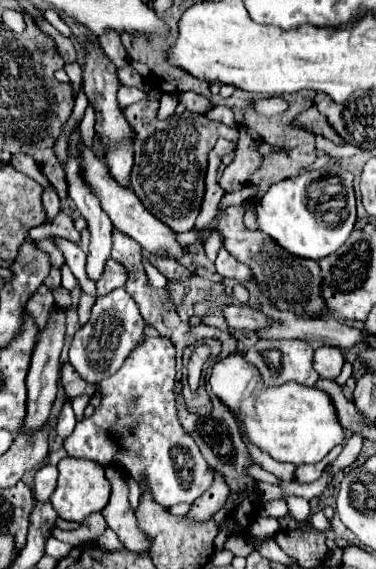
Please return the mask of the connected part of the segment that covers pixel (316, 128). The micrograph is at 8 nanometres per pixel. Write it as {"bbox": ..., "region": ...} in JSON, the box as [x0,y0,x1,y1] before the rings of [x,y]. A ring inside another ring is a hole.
{"bbox":[295,107,345,145],"region":[[[311,107],[309,111],[301,113],[301,115],[297,117],[295,125],[297,125],[297,127],[305,127],[307,131],[311,131],[311,133],[315,133],[315,135],[323,135],[323,137],[327,137],[329,141],[335,141],[337,145],[343,145],[343,143],[345,143],[345,141],[341,141],[339,133],[335,133],[335,131],[329,127],[329,123],[325,121],[325,117],[321,117],[321,113],[317,111],[317,107]]]}

